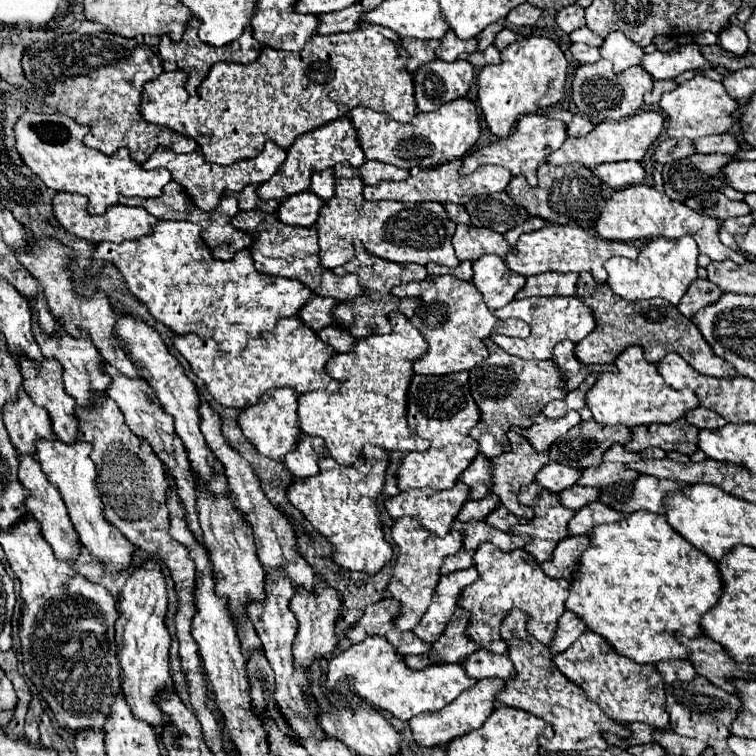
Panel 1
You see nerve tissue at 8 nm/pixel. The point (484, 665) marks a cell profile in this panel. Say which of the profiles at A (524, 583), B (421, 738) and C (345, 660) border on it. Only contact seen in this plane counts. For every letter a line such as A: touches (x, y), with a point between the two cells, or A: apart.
A: touches (493, 652)
B: touches (492, 677)
C: touches (467, 673)

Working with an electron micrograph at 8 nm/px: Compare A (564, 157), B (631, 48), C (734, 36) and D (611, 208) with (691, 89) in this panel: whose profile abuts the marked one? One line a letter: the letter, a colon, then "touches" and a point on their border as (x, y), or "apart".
A: touches (664, 118)
B: apart
C: apart
D: apart

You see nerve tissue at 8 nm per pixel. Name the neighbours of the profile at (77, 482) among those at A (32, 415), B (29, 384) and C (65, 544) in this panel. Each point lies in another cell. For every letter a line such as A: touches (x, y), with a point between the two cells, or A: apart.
A: touches (40, 438)
B: touches (65, 442)
C: touches (61, 498)

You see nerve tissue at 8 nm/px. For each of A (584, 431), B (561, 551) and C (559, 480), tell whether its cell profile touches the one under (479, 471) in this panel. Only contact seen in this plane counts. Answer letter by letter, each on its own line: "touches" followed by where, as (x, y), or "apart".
A: apart
B: apart
C: apart

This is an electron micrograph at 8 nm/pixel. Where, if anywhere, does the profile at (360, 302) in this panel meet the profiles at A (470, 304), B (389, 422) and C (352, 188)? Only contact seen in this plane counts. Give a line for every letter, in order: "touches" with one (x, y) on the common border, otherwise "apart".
A: touches (405, 283)
B: touches (382, 333)
C: touches (376, 256)

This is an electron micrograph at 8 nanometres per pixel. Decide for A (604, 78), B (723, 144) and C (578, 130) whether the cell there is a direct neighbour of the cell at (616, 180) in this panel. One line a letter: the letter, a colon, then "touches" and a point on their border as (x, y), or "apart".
A: apart
B: apart
C: apart

